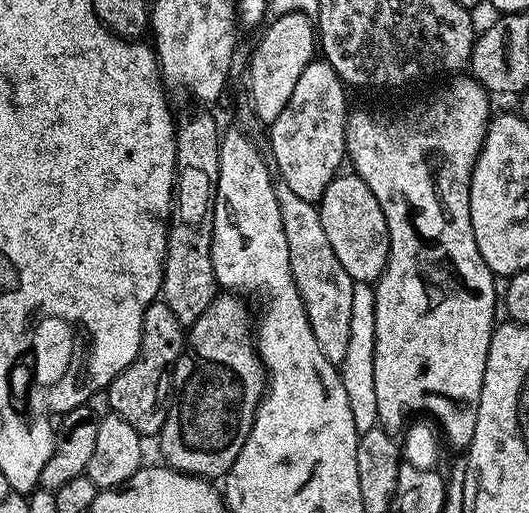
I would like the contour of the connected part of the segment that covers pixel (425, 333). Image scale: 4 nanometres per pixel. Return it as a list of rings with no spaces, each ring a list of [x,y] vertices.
[[[457,77],[449,81],[454,81],[454,83],[447,84],[430,103],[425,103],[422,107],[413,107],[406,115],[401,115],[398,119],[388,119],[385,115],[372,115],[369,111],[350,110],[345,125],[345,149],[351,163],[353,159],[352,170],[364,181],[367,189],[371,189],[371,193],[375,193],[375,201],[379,201],[379,209],[383,209],[383,217],[387,217],[389,256],[387,265],[383,269],[381,278],[377,280],[374,290],[374,377],[380,426],[390,433],[397,433],[397,430],[400,432],[410,422],[409,415],[415,414],[416,411],[426,411],[427,414],[434,415],[441,422],[440,430],[445,439],[449,438],[451,446],[465,449],[475,437],[475,421],[481,404],[487,353],[495,326],[493,318],[496,317],[497,311],[499,315],[499,283],[492,269],[487,265],[487,261],[483,261],[483,257],[479,253],[479,245],[475,245],[475,233],[471,229],[471,209],[469,208],[469,186],[473,176],[473,166],[481,152],[491,118],[491,110],[489,111],[491,95],[485,90],[485,86],[476,79],[461,78],[465,77]]]

